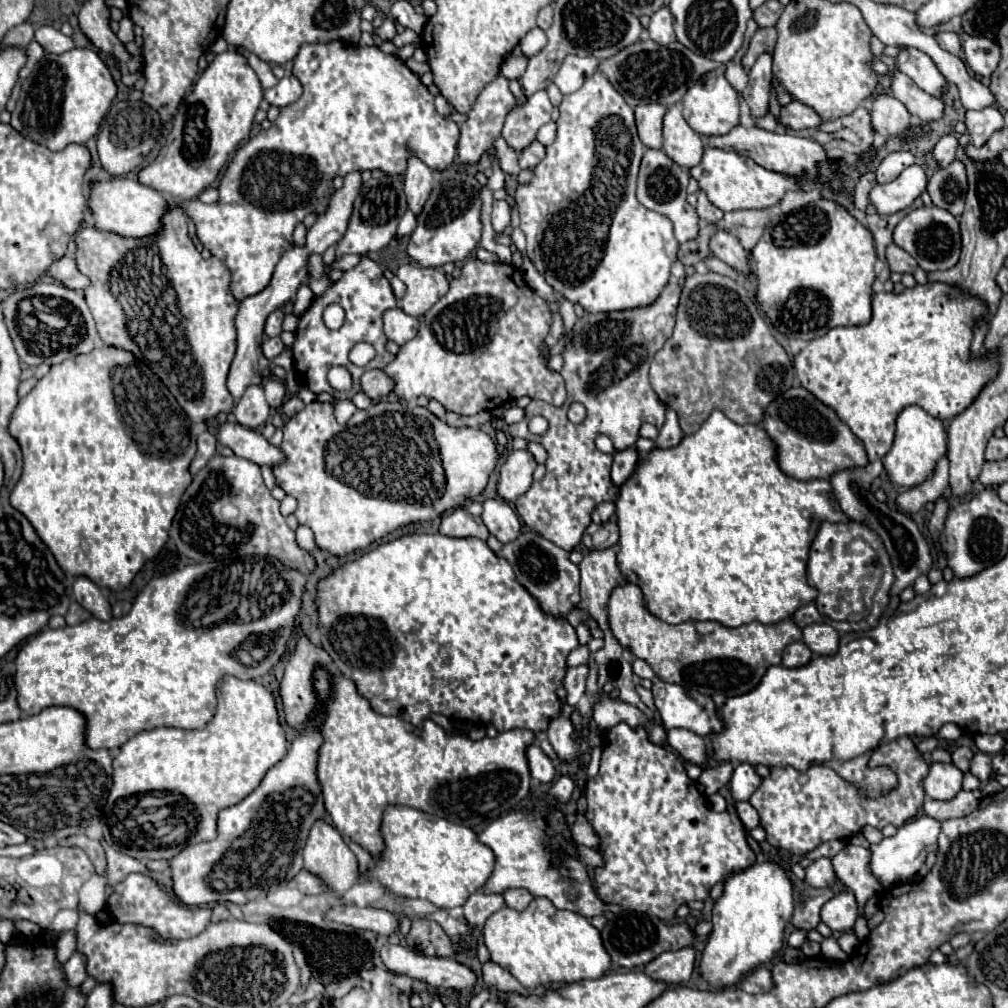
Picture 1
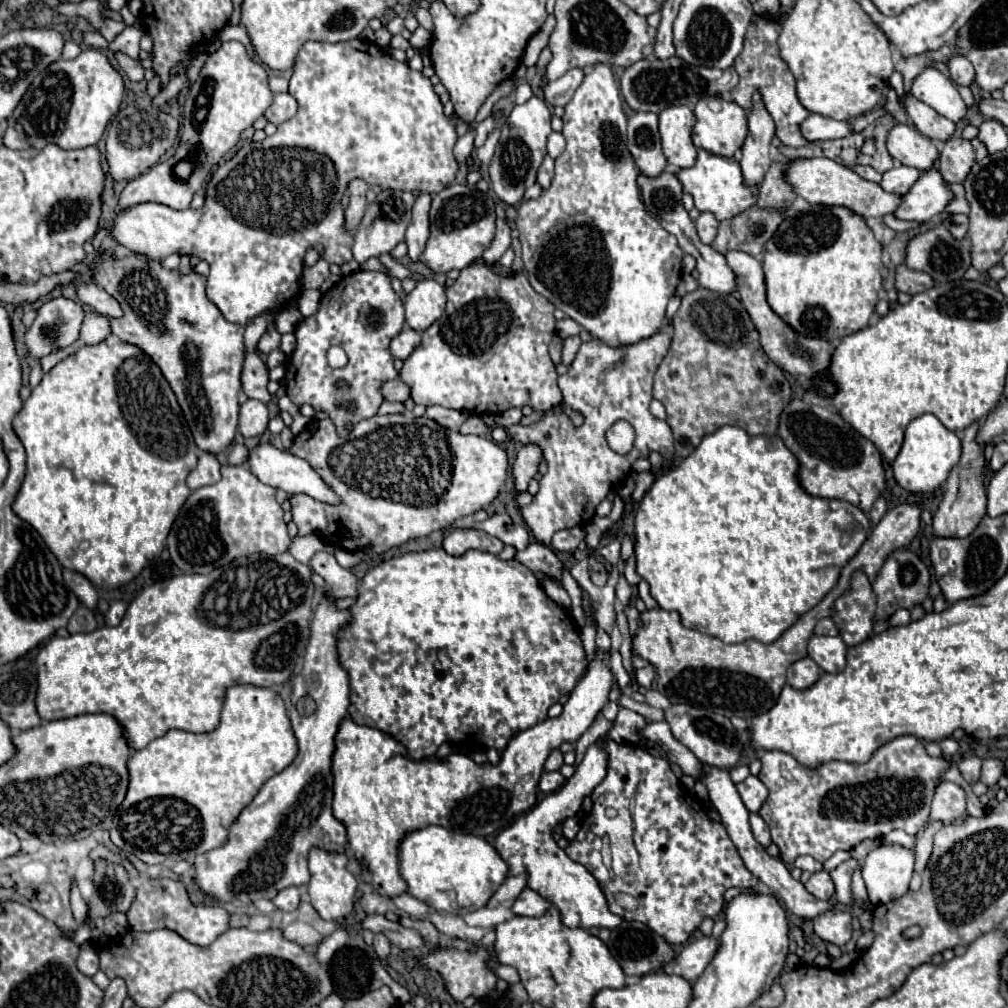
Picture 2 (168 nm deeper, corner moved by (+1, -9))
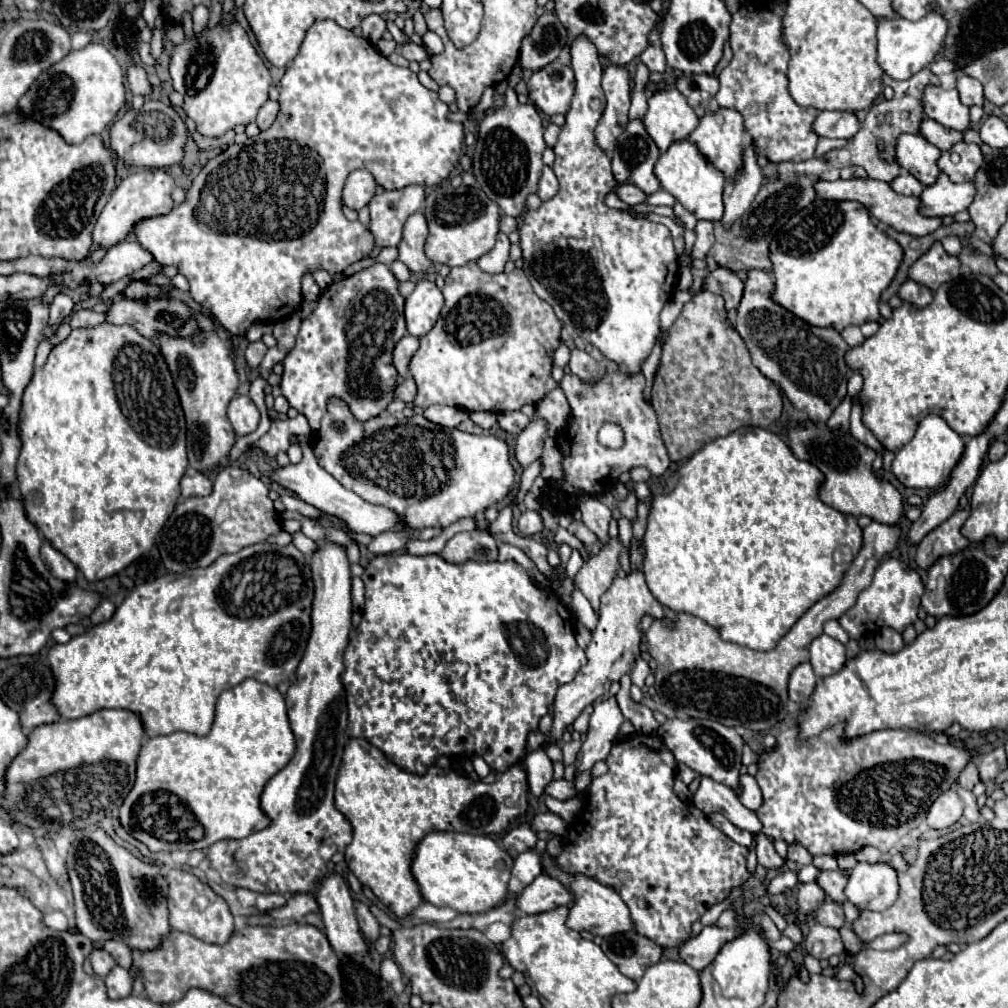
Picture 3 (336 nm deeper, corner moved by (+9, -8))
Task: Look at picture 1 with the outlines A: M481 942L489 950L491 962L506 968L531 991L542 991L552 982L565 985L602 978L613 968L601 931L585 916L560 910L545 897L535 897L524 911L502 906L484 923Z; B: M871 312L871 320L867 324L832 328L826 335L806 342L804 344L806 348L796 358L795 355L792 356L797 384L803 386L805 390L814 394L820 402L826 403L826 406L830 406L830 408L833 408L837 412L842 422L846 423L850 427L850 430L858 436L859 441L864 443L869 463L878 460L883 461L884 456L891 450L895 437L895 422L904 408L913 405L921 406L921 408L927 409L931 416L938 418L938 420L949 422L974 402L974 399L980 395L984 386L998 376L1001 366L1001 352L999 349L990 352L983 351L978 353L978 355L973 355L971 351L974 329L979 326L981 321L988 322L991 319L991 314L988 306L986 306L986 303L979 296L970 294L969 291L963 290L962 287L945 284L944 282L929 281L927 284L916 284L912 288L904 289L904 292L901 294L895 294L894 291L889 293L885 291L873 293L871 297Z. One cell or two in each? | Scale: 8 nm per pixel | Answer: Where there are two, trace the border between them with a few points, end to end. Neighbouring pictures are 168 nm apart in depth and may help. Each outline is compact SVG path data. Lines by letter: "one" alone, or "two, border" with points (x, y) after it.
A: one
B: one

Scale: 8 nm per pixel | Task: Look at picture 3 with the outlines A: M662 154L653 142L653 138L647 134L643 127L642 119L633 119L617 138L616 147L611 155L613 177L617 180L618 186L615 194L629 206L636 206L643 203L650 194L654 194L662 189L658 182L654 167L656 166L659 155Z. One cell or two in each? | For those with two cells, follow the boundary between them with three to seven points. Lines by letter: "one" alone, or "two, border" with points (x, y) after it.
A: two, border (618, 185), (621, 183), (632, 183), (647, 197)

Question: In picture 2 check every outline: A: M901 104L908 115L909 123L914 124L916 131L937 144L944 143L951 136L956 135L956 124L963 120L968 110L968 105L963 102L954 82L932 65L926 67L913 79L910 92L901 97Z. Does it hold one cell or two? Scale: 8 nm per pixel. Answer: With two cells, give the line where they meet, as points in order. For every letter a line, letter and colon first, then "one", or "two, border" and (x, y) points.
A: two, border (909, 94), (912, 94), (956, 123)

